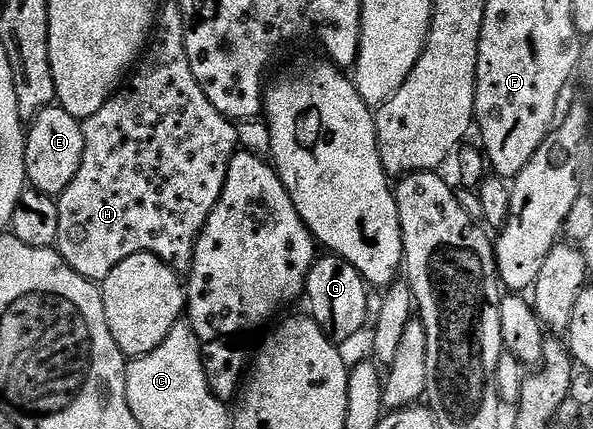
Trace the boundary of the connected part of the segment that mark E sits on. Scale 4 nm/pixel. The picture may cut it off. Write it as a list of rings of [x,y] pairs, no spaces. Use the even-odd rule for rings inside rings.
[[[59,104],[43,108],[28,123],[25,136],[25,176],[32,189],[60,196],[75,180],[75,172],[79,172],[79,164],[83,164],[83,125],[71,112],[67,112]]]

